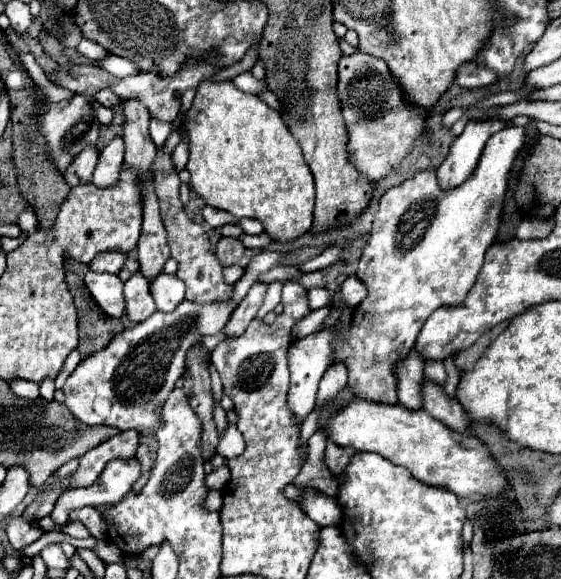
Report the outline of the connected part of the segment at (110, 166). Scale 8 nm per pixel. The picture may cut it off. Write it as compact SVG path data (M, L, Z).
M116 137L108 147L100 151L98 165L92 177L94 185L116 185L120 165L124 163L124 143L120 137Z

